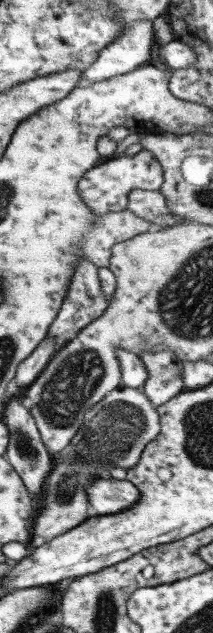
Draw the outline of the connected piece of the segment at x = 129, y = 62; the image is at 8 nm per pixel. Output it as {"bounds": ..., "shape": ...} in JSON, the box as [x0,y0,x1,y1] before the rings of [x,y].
{"bounds":[78,21,155,87],"shape":[[[135,21],[125,26],[125,31],[107,45],[78,80],[79,87],[124,75],[150,62],[150,48],[155,38],[152,21]]]}

